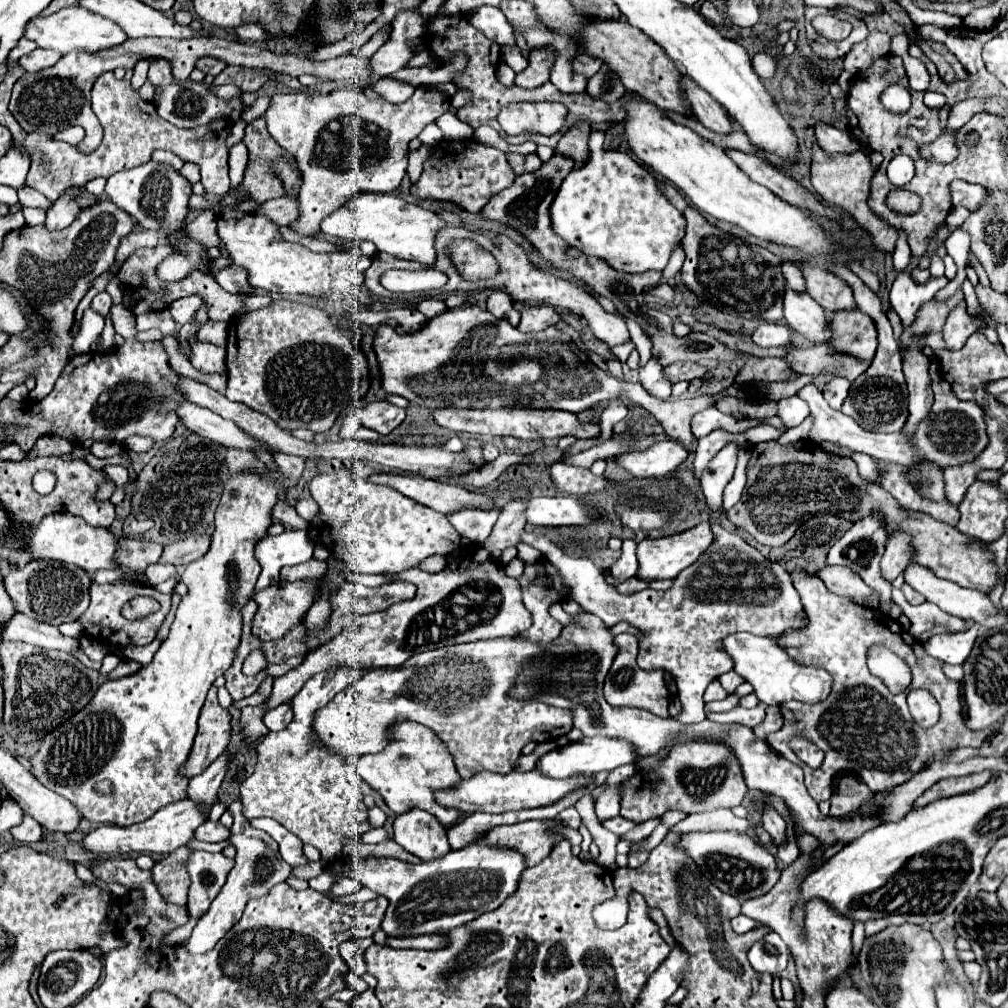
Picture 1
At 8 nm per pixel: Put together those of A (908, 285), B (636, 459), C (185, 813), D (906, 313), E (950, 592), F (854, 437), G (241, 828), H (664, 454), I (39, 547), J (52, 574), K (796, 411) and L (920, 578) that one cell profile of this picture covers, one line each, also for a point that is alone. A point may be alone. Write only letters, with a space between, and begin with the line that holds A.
A D
B H
C
E L
F
G
I
J
K

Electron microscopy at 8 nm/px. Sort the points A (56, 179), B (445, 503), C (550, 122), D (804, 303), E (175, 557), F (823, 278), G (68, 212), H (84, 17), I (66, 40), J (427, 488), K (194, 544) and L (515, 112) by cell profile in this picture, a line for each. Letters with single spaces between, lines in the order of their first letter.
A
B J
C L
D
E K
F
G
H I

